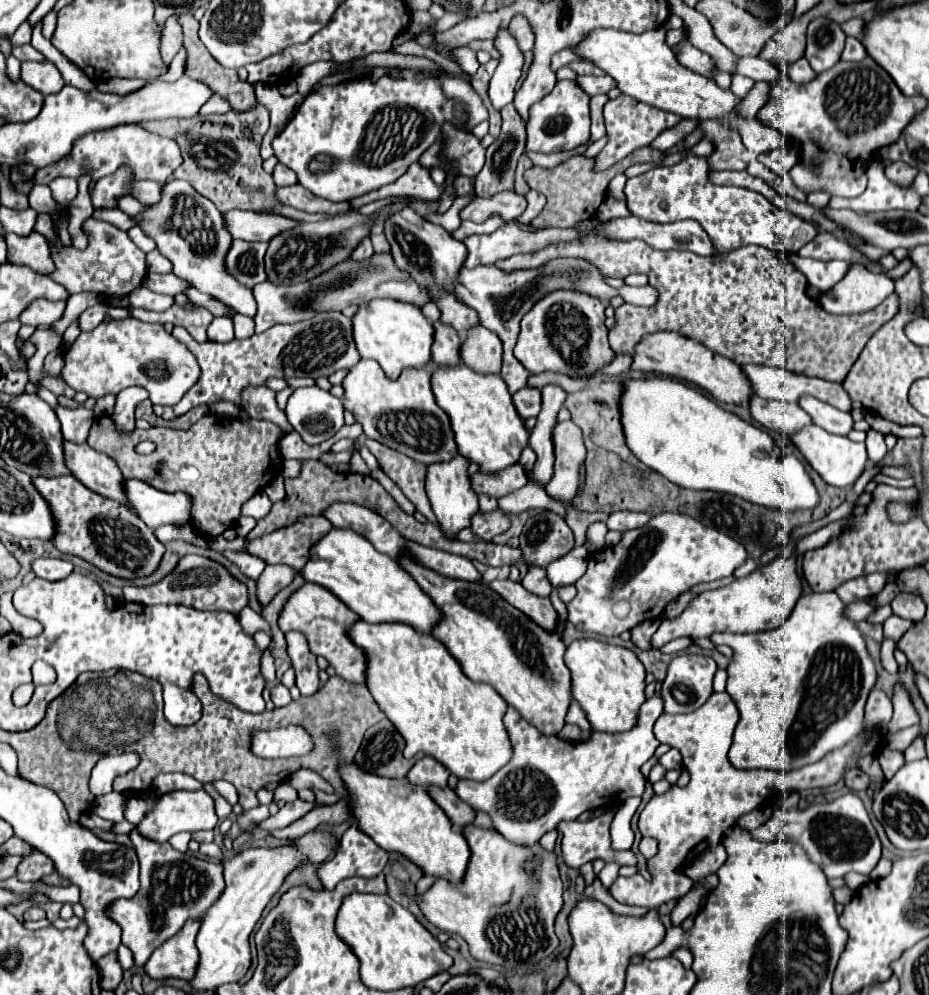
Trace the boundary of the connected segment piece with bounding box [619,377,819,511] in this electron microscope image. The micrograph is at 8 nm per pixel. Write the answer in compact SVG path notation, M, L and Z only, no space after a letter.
M625 379L619 413L631 453L679 487L731 493L755 505L787 511L813 509L819 503L817 489L795 455L781 451L767 431L721 409L679 379Z

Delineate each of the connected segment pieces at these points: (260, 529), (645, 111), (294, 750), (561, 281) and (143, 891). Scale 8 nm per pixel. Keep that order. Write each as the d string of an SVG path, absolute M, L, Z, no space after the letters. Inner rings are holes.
M301 461L301 473L295 479L285 479L285 491L287 497L283 501L273 503L273 509L269 511L267 517L263 517L261 521L257 521L255 529L247 535L247 539L257 539L263 533L271 533L275 529L281 529L285 525L295 523L297 517L301 515L321 515L331 503L337 501L349 501L349 503L357 503L363 505L367 509L373 509L375 513L383 515L387 521L391 521L391 525L409 541L415 541L419 545L425 547L433 547L433 549L441 549L447 553L455 553L455 555L463 555L469 557L471 561L477 559L485 565L491 567L499 567L499 565L509 565L511 559L519 559L521 551L513 549L509 545L497 545L497 543L485 543L485 541L475 541L475 543L461 543L455 539L449 539L443 535L443 531L439 527L435 527L433 523L419 523L413 515L407 515L397 503L395 499L369 475L359 475L359 473L335 473L331 471L327 465L321 465L321 461Z
M627 95L609 99L603 107L603 119L605 119L605 129L607 129L607 145L595 157L595 169L607 169L607 167L615 165L623 157L627 157L633 149L649 145L661 131L673 127L673 125L661 125L663 115L655 115L655 107L635 101L633 97L627 97ZM653 121L655 121L655 125L653 125Z
M297 725L252 733L251 751L263 759L297 757L309 753L311 747L311 737L305 733L305 729Z
M557 259L549 261L539 269L527 269L527 271L513 271L505 273L501 269L495 269L493 265L479 265L475 269L463 269L459 271L459 277L453 281L455 297L463 301L463 305L469 305L479 313L479 325L485 329L493 331L499 335L503 341L503 367L501 367L501 377L507 383L509 393L513 395L515 391L523 389L527 385L527 369L515 359L513 347L517 343L519 335L519 321L521 317L547 293L555 289L577 289L583 293L589 293L599 299L611 299L617 295L617 289L611 289L605 281L603 275L589 263L581 259Z
M137 829L129 833L129 839L141 863L141 889L131 899L113 901L107 907L107 917L123 929L123 945L133 951L135 965L145 965L153 949L173 937L187 919L201 919L219 899L225 889L223 865L197 859L191 853L183 855L169 843L157 843L139 835Z

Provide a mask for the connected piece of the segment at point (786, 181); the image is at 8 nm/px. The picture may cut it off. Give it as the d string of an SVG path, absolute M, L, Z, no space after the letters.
M771 175L771 179L767 179L767 181L771 181L769 185L775 187L783 197L791 197L791 199L797 199L797 201L805 201L805 197L807 197L803 191L799 191L799 189L791 183L789 177L777 177L777 175Z

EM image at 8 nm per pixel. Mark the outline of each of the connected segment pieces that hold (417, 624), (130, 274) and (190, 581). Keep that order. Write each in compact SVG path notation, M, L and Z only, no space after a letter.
M331 529L323 535L309 553L307 563L299 575L329 589L351 611L355 611L367 623L399 621L415 627L417 631L431 633L433 625L441 619L441 613L433 601L421 591L409 573L405 573L395 559L375 551L375 547L351 529Z
M87 219L83 223L83 229L89 235L89 247L85 251L79 251L75 247L63 247L55 249L51 245L51 255L55 261L57 271L49 277L63 285L71 295L81 293L81 291L93 291L101 295L127 295L135 287L143 283L143 277L147 273L147 263L145 263L145 253L129 239L129 235L115 225L99 219Z
M201 557L201 565L177 565L175 571L169 575L169 585L167 587L167 577L163 577L163 581L149 585L149 587L125 587L125 601L133 601L133 603L141 603L141 605L159 605L159 603L177 603L177 605L187 605L199 611L231 611L231 613L239 613L249 597L247 597L247 587L233 579L227 569L207 557Z

